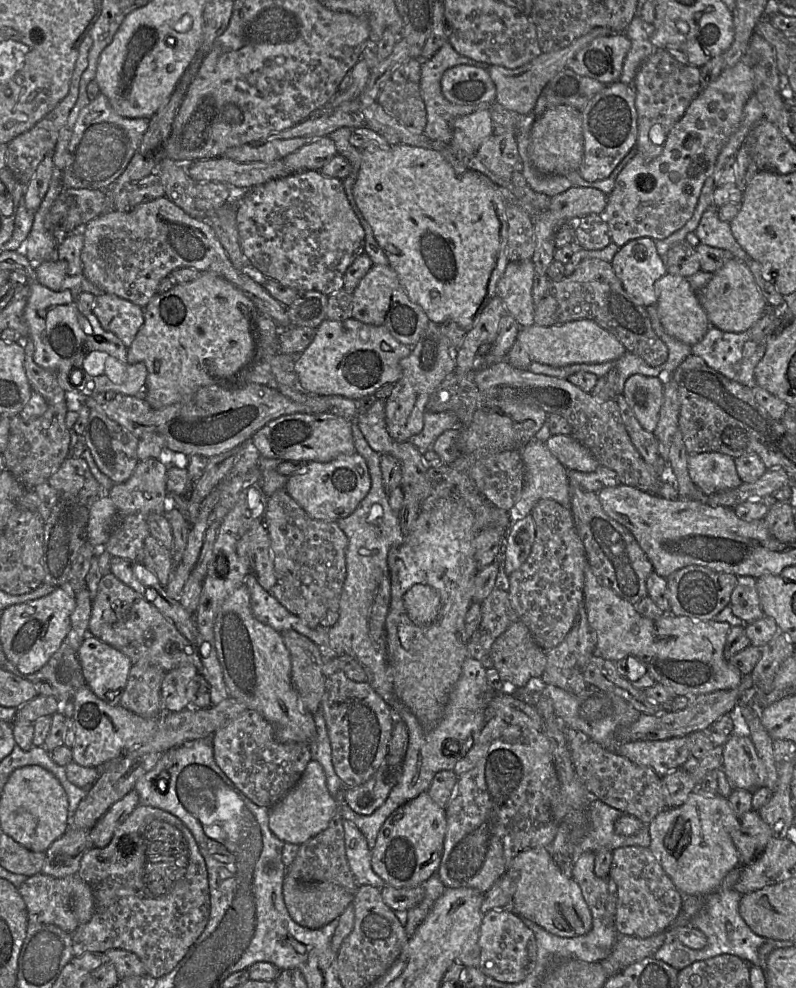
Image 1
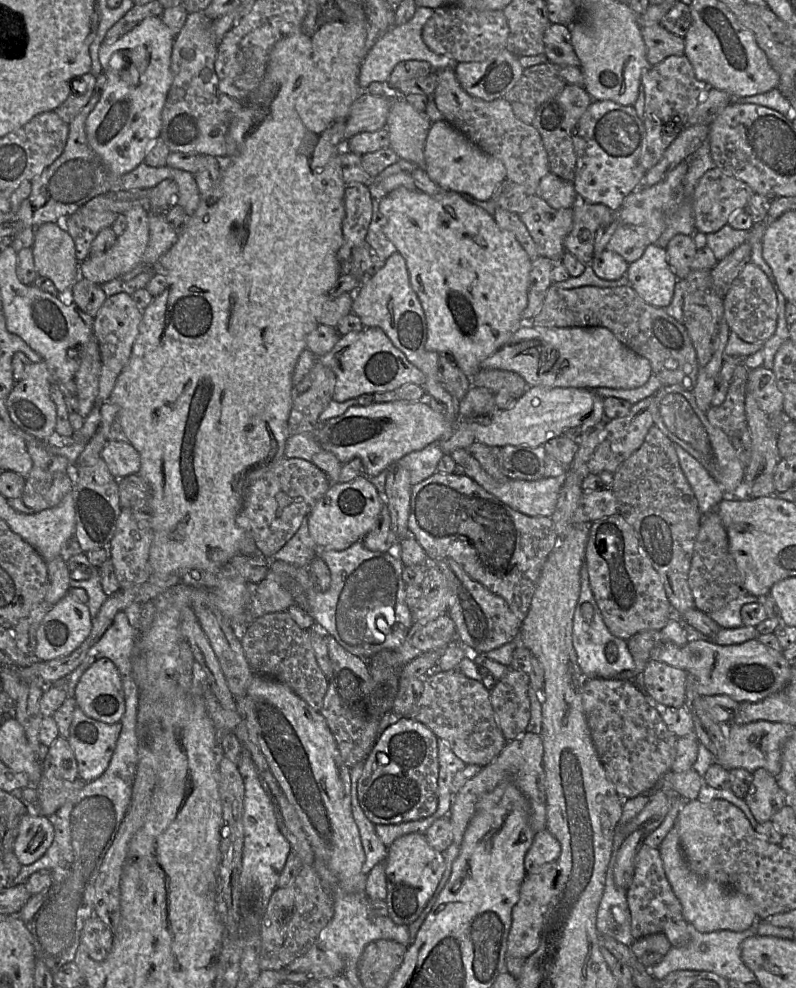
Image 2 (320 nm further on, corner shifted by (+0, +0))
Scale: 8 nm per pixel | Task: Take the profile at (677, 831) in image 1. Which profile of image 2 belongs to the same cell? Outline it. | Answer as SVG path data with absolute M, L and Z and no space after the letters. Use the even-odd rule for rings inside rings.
M672 827L669 830L658 850L665 876L681 904L682 914L687 923L692 924L701 933L742 932L752 925L756 913L749 898L719 882L695 874L684 857L676 828Z

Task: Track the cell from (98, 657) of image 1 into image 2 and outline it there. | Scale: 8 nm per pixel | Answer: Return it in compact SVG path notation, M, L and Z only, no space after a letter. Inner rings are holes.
M101 658L83 673L75 699L87 716L107 724L121 722L126 708L123 683L111 659Z

